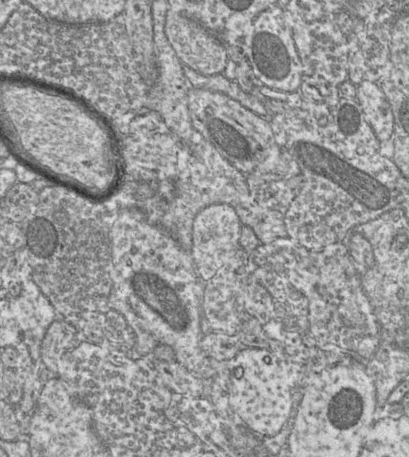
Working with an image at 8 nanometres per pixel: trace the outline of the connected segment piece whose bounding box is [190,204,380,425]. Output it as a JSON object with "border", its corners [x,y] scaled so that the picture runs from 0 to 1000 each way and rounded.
{"border":[[[557,446],[506,451],[477,475],[465,558],[499,617],[494,691],[521,726],[579,733],[594,759],[653,764],[682,786],[714,845],[716,893],[702,923],[714,930],[741,853],[792,807],[907,788],[927,755],[924,700],[841,532],[763,549],[702,516],[658,534],[636,532],[619,551],[604,554],[587,538],[589,499],[575,457]]]}

